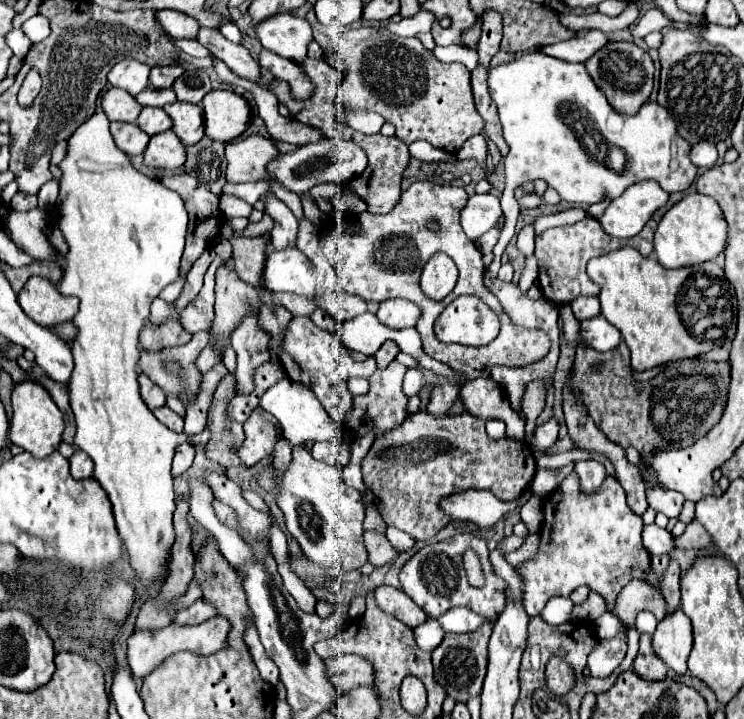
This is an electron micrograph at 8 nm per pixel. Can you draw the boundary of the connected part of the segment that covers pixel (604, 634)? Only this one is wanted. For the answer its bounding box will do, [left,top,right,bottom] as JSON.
[594,613,630,639]

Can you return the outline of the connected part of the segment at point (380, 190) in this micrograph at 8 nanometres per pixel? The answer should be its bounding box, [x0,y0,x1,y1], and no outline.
[336,123,410,213]

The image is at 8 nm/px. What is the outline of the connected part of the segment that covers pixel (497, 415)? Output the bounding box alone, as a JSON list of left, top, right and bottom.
[460,377,526,439]

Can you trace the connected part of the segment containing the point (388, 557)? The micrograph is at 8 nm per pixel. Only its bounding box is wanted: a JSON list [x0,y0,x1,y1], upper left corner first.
[366,531,398,567]

